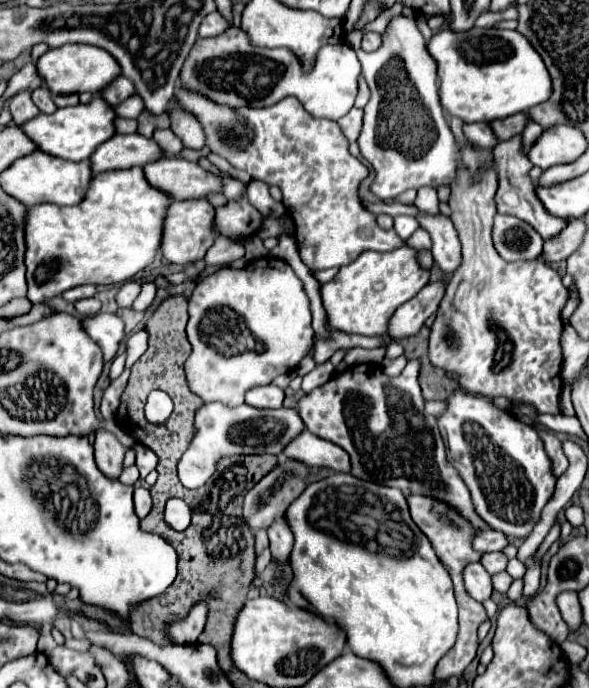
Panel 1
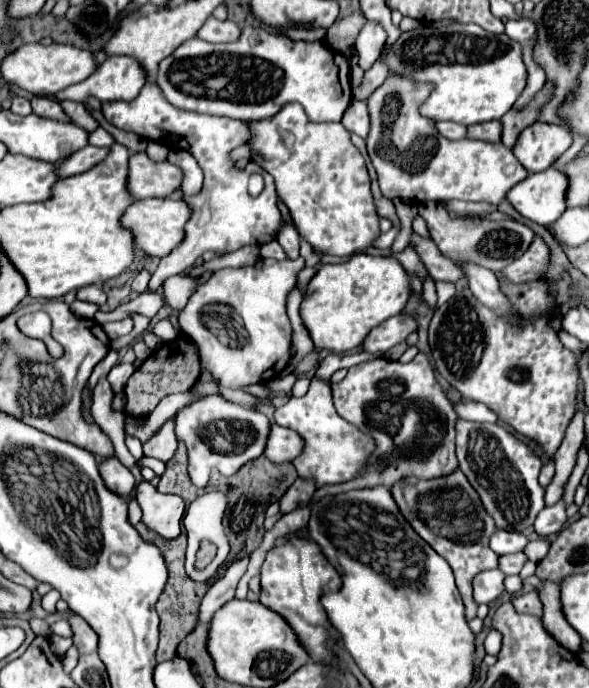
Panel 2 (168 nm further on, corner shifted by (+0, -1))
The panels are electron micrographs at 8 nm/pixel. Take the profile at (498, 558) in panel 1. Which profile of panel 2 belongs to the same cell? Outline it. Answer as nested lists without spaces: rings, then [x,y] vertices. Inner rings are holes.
[[[513,553],[513,555],[501,555],[499,557],[499,569],[505,575],[515,575],[521,571],[523,563],[527,561],[527,557],[523,553]]]

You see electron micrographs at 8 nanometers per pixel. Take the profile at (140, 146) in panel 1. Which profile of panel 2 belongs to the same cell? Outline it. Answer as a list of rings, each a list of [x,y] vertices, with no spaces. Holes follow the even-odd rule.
[[[87,145],[81,151],[73,153],[71,157],[59,161],[59,175],[63,175],[63,177],[79,175],[79,173],[95,167],[95,163],[101,163],[107,157],[107,151],[109,151],[109,147]]]

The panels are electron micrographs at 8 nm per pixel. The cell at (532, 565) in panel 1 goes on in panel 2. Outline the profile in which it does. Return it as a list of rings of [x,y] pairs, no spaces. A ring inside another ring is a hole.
[[[563,499],[553,505],[553,507],[545,507],[539,515],[537,515],[537,521],[535,521],[535,533],[543,539],[551,537],[553,533],[559,533],[561,527],[565,525],[567,517],[565,517],[565,505],[563,505]]]

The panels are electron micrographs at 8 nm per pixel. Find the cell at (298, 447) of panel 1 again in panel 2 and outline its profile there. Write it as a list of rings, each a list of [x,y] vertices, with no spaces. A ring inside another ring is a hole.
[[[273,423],[265,455],[275,463],[285,463],[285,461],[293,461],[303,451],[303,447],[305,447],[303,437],[297,431],[289,431]]]

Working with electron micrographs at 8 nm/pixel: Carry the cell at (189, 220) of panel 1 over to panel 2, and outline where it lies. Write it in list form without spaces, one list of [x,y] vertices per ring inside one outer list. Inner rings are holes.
[[[139,199],[133,203],[121,223],[135,233],[135,245],[151,257],[169,255],[185,239],[185,225],[191,219],[191,205],[183,199]]]

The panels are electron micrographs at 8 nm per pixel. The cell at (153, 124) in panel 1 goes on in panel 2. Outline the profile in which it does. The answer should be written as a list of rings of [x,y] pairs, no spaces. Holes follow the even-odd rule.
[[[113,57],[105,59],[101,67],[85,79],[81,85],[67,87],[65,91],[59,91],[55,97],[57,101],[73,99],[79,103],[85,103],[89,97],[105,101],[129,101],[137,97],[137,93],[145,85],[145,73],[133,59],[129,57]]]

